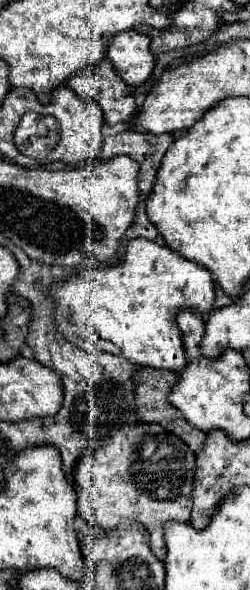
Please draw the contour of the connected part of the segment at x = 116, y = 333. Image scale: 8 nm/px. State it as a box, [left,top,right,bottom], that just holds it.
[51,238,215,372]

